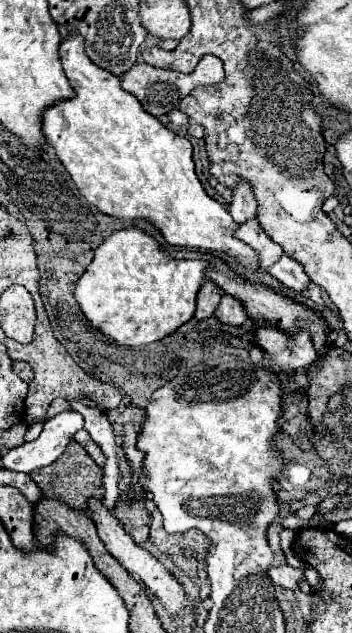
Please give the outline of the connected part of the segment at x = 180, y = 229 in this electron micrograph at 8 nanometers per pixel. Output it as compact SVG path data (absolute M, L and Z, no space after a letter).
M70 34L68 40L60 44L60 58L76 96L72 100L62 100L50 106L44 112L42 130L46 134L48 144L56 150L60 162L64 164L74 184L78 186L80 194L90 204L94 204L102 214L120 220L150 222L170 246L226 252L228 256L236 258L236 262L244 266L248 272L258 272L260 270L258 254L248 244L244 244L234 236L238 224L232 220L232 216L220 202L216 202L204 192L198 176L194 174L190 140L176 136L160 120L146 114L140 102L132 98L132 94L122 90L120 80L116 76L92 64L84 52L84 40L80 36Z

